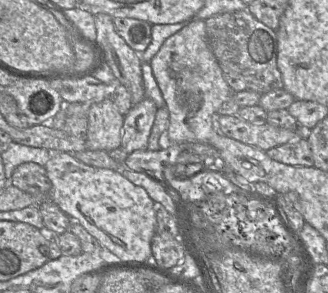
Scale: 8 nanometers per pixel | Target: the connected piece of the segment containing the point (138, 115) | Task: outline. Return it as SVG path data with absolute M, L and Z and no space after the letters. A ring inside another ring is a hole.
M145 97L124 116L121 147L126 154L147 149L156 112L154 101Z

